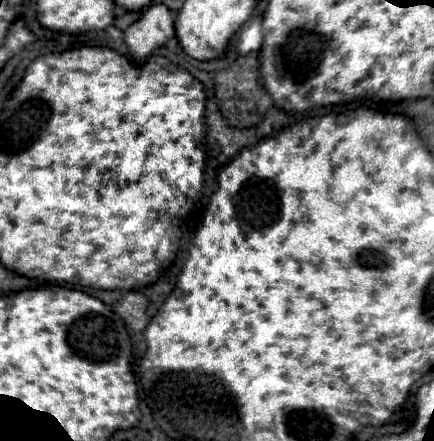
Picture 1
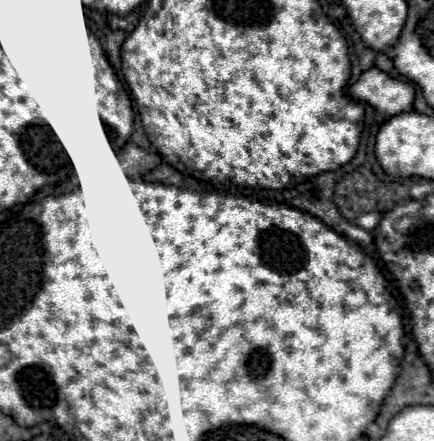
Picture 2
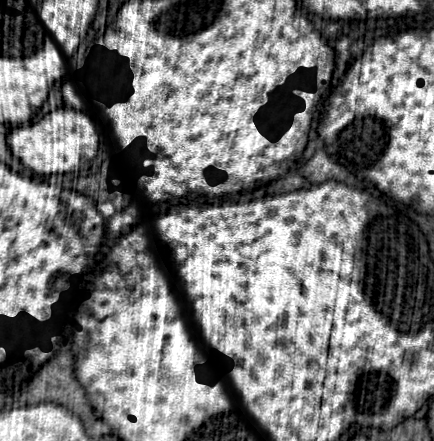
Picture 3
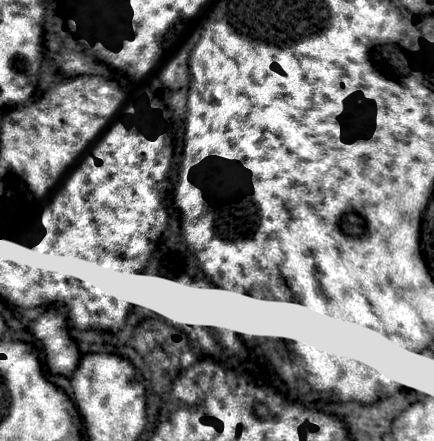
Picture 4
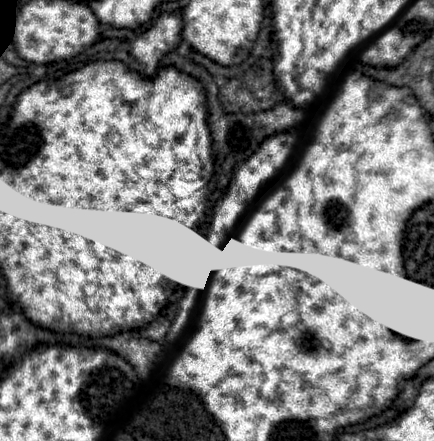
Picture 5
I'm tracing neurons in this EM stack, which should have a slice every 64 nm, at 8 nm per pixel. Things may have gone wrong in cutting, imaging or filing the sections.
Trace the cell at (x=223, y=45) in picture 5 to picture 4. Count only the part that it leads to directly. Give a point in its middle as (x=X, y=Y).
(x=110, y=393)

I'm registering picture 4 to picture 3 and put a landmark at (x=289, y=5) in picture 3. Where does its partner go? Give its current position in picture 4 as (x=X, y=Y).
(x=25, y=116)

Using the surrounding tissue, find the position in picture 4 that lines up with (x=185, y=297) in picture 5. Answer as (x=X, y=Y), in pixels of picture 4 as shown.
(x=182, y=146)

